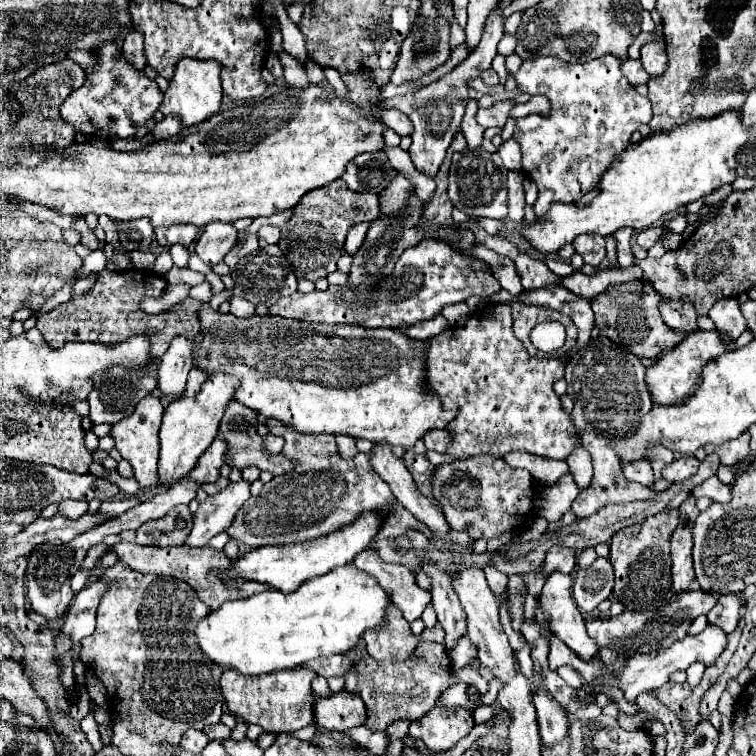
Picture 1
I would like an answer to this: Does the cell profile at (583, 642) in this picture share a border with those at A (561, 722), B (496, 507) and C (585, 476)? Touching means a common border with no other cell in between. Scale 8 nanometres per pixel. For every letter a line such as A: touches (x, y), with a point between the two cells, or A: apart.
A: apart
B: apart
C: apart

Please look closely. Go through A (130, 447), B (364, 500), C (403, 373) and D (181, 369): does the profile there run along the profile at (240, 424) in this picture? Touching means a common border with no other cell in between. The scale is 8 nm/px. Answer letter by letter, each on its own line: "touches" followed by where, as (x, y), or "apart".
A: apart
B: touches (292, 460)
C: touches (246, 406)
D: apart

